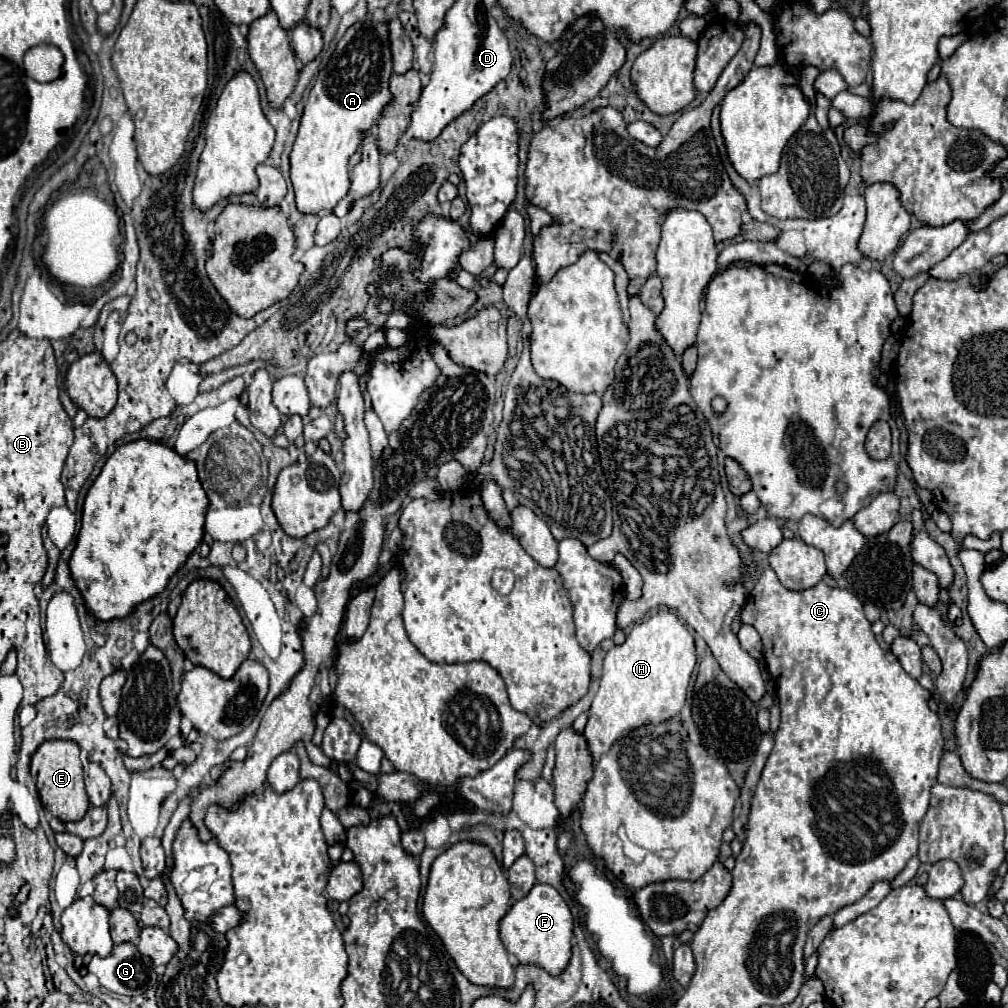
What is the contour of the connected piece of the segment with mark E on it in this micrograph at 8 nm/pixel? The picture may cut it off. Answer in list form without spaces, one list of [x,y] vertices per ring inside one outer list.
[[[51,739],[37,747],[31,757],[31,773],[37,775],[37,791],[43,807],[63,823],[79,821],[89,809],[89,797],[83,785],[83,767],[79,761],[79,747],[73,741]]]

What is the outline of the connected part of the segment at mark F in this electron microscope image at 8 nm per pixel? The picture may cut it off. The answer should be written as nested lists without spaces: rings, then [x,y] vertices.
[[[535,883],[529,895],[515,901],[513,907],[499,923],[499,937],[509,953],[513,953],[519,963],[539,965],[551,975],[559,975],[571,957],[571,935],[573,935],[573,917],[563,901],[563,897],[545,883]]]

